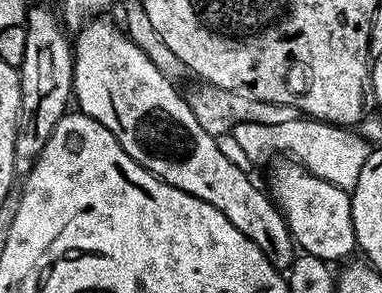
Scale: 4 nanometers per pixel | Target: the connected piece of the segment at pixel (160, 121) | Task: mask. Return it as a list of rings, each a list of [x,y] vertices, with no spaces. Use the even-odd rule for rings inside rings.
[[[92,19],[78,30],[79,38],[73,41],[73,52],[75,54],[75,88],[73,90],[73,101],[78,112],[84,113],[86,117],[97,119],[101,127],[105,127],[121,143],[121,147],[141,167],[145,167],[157,179],[217,207],[241,235],[245,235],[273,263],[273,267],[280,271],[290,270],[291,264],[297,256],[295,238],[291,235],[291,228],[279,211],[278,205],[266,192],[263,193],[247,178],[247,173],[235,161],[230,161],[223,154],[223,149],[216,138],[209,135],[197,123],[197,115],[189,107],[186,96],[178,93],[176,82],[170,81],[137,47],[137,43],[130,41],[126,32],[118,24],[104,19]]]

